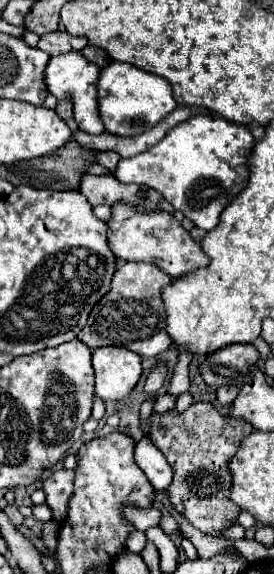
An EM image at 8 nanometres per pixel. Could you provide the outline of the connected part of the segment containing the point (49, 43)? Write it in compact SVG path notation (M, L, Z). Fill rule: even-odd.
M52 32L48 36L42 36L38 42L38 48L48 52L50 56L70 52L70 50L82 50L88 44L88 40L82 36L70 36L68 32Z

